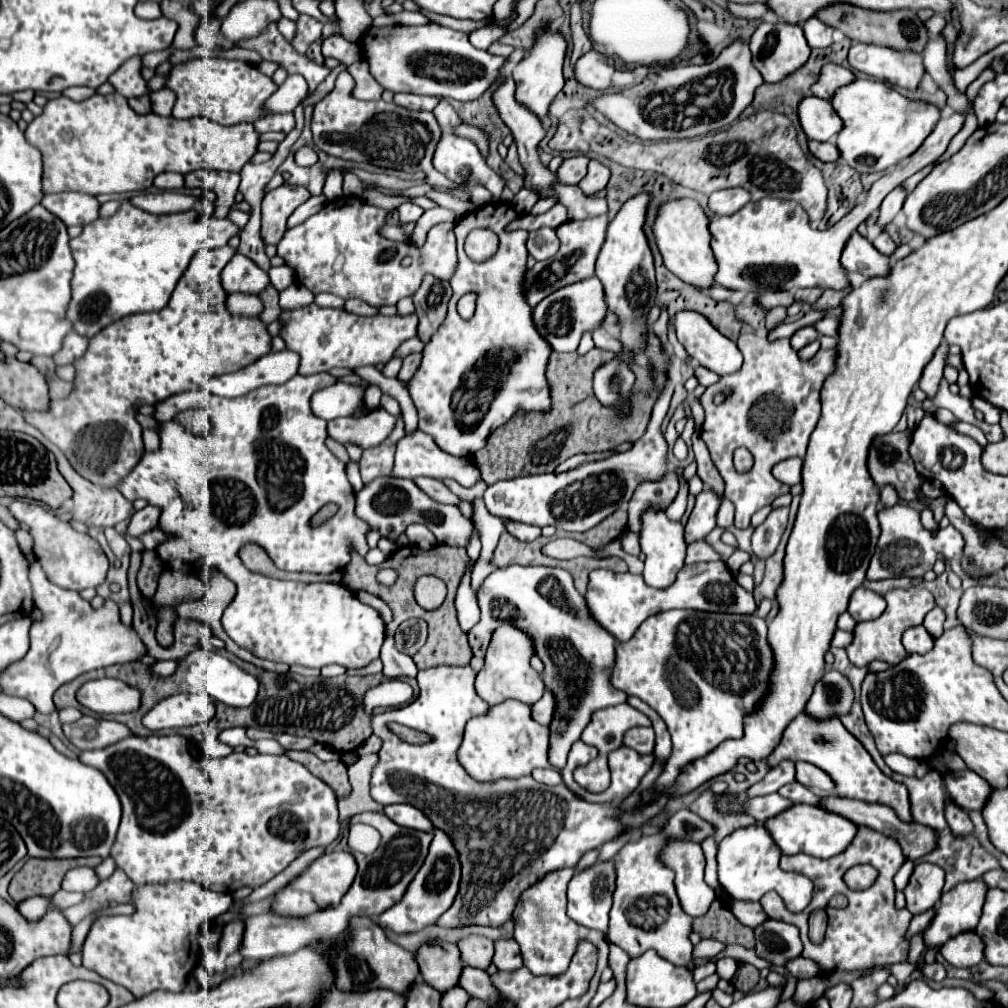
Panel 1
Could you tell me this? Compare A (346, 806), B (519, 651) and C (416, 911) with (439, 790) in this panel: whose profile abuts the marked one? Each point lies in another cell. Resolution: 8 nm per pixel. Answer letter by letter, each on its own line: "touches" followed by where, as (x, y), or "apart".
A: touches (369, 791)
B: touches (477, 693)
C: touches (460, 867)

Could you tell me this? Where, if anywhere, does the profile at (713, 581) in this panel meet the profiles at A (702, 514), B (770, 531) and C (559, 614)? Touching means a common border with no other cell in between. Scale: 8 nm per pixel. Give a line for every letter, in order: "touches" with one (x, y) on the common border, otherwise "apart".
A: apart
B: apart
C: touches (596, 622)

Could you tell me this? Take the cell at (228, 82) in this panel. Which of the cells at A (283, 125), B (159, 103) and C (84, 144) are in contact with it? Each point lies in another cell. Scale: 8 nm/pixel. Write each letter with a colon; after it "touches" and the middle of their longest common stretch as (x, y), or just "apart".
A: touches (259, 117)
B: touches (175, 97)
C: touches (211, 120)

